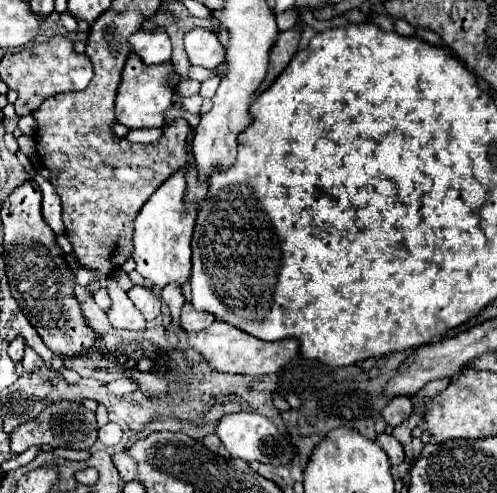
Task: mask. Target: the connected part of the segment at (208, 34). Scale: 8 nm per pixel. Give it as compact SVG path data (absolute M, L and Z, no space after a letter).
M196 27L184 37L184 43L192 65L216 69L218 65L224 63L224 47L218 41L216 33Z

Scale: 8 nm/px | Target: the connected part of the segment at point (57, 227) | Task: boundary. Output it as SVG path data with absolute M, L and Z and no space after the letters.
M40 173L32 177L40 189L42 189L42 215L46 223L52 227L56 235L64 235L64 223L62 223L62 209L60 209L60 197L56 195L56 189L50 181L46 181Z

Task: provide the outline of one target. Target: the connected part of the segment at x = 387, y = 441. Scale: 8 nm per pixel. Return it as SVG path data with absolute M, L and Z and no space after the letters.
M382 433L382 435L376 437L376 443L386 451L386 455L388 455L388 459L390 459L392 465L400 465L404 461L404 449L402 449L400 441L394 439L392 435Z

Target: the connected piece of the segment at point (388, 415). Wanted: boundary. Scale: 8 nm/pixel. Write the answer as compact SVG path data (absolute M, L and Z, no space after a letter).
M398 395L398 397L394 397L394 399L388 401L388 405L382 411L382 417L386 419L388 425L396 427L402 421L406 421L410 417L410 413L412 413L412 401L410 401L410 397L408 395Z

